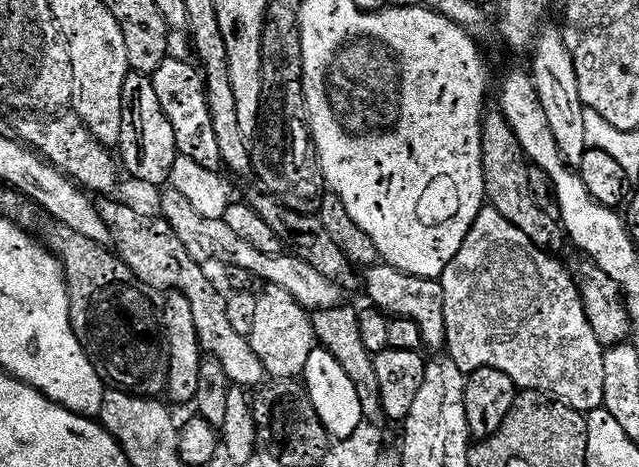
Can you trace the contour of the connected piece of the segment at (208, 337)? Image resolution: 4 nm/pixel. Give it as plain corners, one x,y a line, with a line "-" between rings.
115,199
100,200
98,211
111,232
110,244
114,252
127,264
129,271
133,271
133,275
153,291
174,291
189,299
202,352
225,369
232,386
243,391
262,386
267,377
265,367
261,359
257,359
257,351
253,351
250,340
233,331
226,311
227,297
207,278
208,270
197,264
189,251
185,251
185,243
177,239
173,227
169,227
162,216
146,217
123,201
111,200

